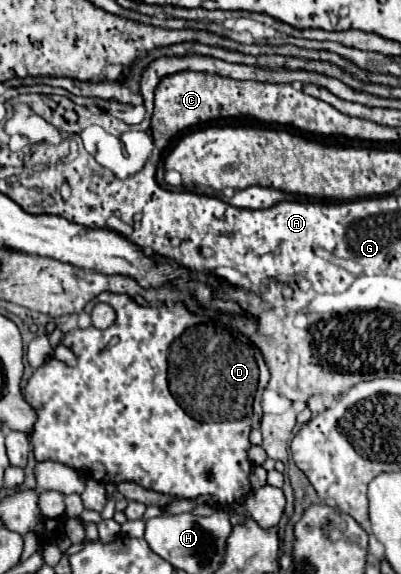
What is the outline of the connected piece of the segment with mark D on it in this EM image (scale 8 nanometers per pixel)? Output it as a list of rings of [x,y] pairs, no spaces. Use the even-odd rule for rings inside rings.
[[[101,293],[95,301],[91,301],[87,307],[85,307],[85,311],[91,311],[93,307],[95,307],[95,303],[99,303],[99,301],[103,301],[103,303],[109,303],[113,309],[115,309],[115,315],[117,315],[117,319],[115,319],[115,323],[111,325],[111,327],[107,327],[107,329],[95,329],[95,327],[87,327],[87,329],[79,329],[79,327],[75,327],[75,329],[71,329],[71,331],[67,331],[65,335],[63,335],[63,339],[61,339],[61,343],[67,347],[67,349],[71,349],[75,355],[77,355],[77,365],[75,367],[71,367],[71,365],[67,365],[67,363],[63,363],[63,361],[59,361],[59,359],[49,359],[45,365],[41,365],[39,369],[35,369],[35,373],[31,375],[31,379],[27,381],[27,385],[25,385],[25,389],[23,389],[23,397],[25,397],[25,401],[31,405],[31,409],[35,411],[35,425],[33,425],[33,433],[31,433],[31,443],[33,443],[33,453],[35,453],[35,459],[37,461],[43,461],[43,459],[55,459],[55,461],[61,461],[61,463],[65,463],[65,465],[69,465],[71,469],[75,469],[75,471],[79,471],[79,473],[83,473],[85,477],[91,477],[91,479],[97,479],[97,481],[101,481],[101,483],[121,483],[121,481],[133,481],[133,483],[139,483],[141,487],[145,487],[145,489],[151,489],[151,491],[157,491],[157,493],[167,493],[167,495],[175,495],[175,497],[179,497],[179,499],[193,499],[193,497],[201,497],[201,495],[213,495],[213,499],[215,499],[215,503],[217,503],[217,507],[221,507],[221,509],[227,509],[231,503],[235,503],[235,501],[243,501],[245,497],[247,497],[247,493],[251,491],[251,483],[249,483],[249,475],[251,475],[251,469],[253,469],[253,465],[251,465],[251,461],[249,461],[249,449],[251,449],[251,441],[249,441],[249,433],[251,433],[251,429],[259,429],[259,425],[261,425],[261,419],[263,419],[263,411],[261,411],[261,397],[263,397],[263,389],[267,387],[267,383],[269,383],[269,369],[267,369],[267,363],[265,363],[265,359],[263,359],[263,355],[261,353],[257,353],[257,349],[253,347],[253,345],[249,345],[249,343],[243,343],[243,341],[239,341],[223,323],[219,323],[219,321],[211,321],[211,319],[207,319],[207,317],[199,317],[199,315],[195,315],[195,313],[191,313],[189,309],[187,309],[187,305],[183,303],[183,301],[179,301],[179,303],[175,303],[173,307],[159,307],[159,309],[155,309],[155,307],[151,307],[151,305],[145,305],[145,307],[141,307],[141,305],[137,305],[129,295],[113,295],[113,293]],[[113,339],[119,339],[119,343],[115,343],[115,345],[111,345],[111,347],[107,347],[109,345],[109,341],[113,341]],[[103,347],[107,347],[107,351],[105,353],[99,353],[99,349],[103,349]]]

